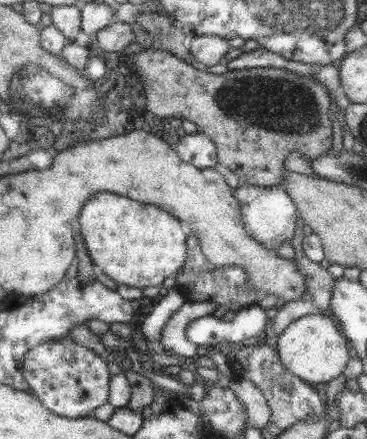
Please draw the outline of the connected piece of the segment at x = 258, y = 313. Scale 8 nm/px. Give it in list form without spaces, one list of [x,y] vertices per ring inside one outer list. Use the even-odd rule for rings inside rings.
[[[258,305],[237,309],[232,320],[224,321],[212,315],[198,317],[184,329],[184,337],[192,344],[217,347],[223,341],[240,343],[251,337],[264,337],[267,334],[265,323],[270,321],[265,310]]]

